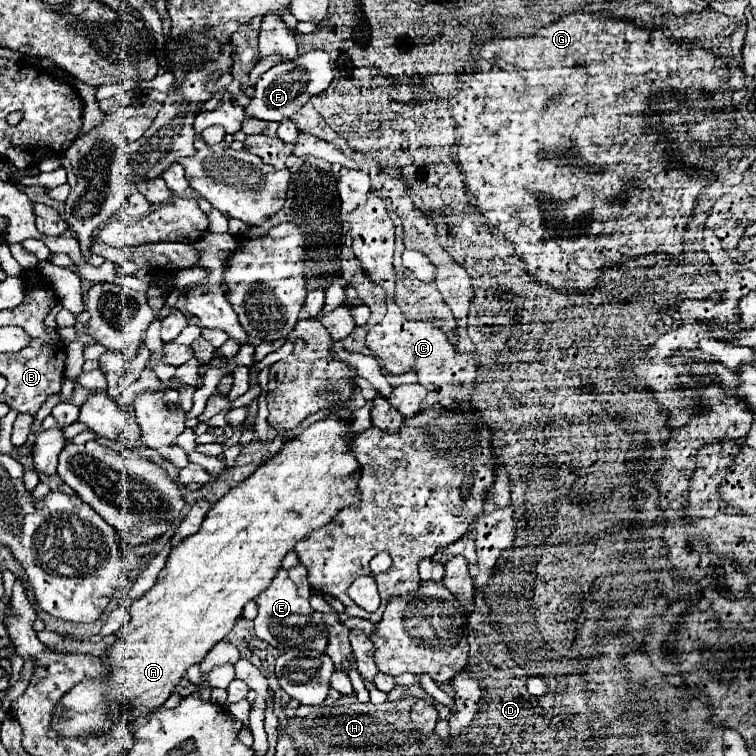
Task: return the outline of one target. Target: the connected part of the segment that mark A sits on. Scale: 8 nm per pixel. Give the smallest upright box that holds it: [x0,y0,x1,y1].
[54,416,360,738]

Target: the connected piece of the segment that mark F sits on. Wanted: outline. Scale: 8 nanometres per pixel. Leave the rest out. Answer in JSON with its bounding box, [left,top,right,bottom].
[246,50,334,122]

